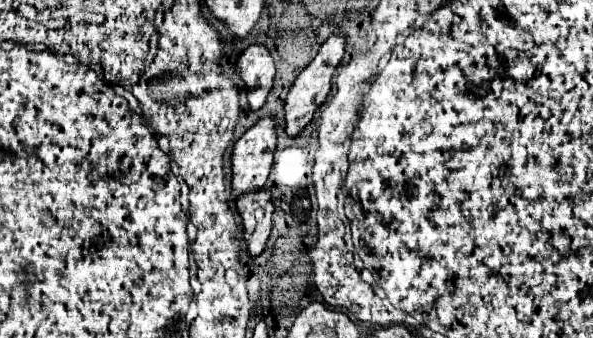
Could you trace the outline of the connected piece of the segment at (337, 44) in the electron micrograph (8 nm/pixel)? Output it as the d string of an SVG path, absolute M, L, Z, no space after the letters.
M335 29L331 33L331 37L321 45L317 57L297 75L291 91L285 97L285 133L289 137L297 137L313 119L313 113L317 111L317 107L325 101L329 89L331 89L331 75L335 71L335 67L339 65L339 61L343 59L345 53L345 45L347 45L347 35L341 29Z

